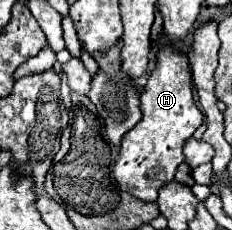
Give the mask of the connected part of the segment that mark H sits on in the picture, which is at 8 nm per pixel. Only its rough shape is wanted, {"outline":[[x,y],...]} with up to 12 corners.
{"outline":[[165,47],[113,177],[141,201],[173,181],[203,123],[185,55]]}

